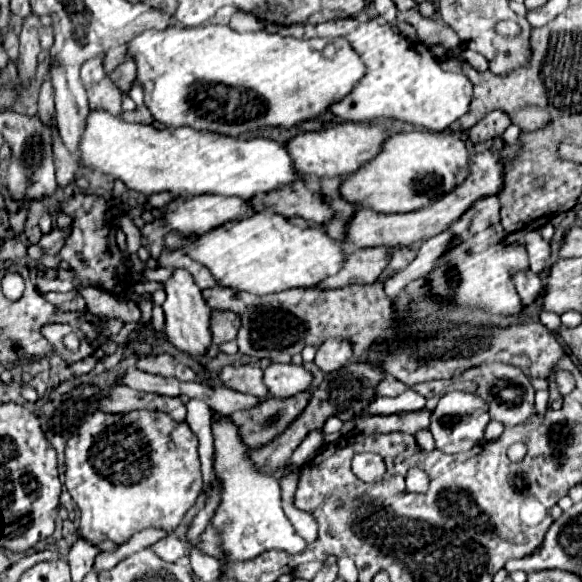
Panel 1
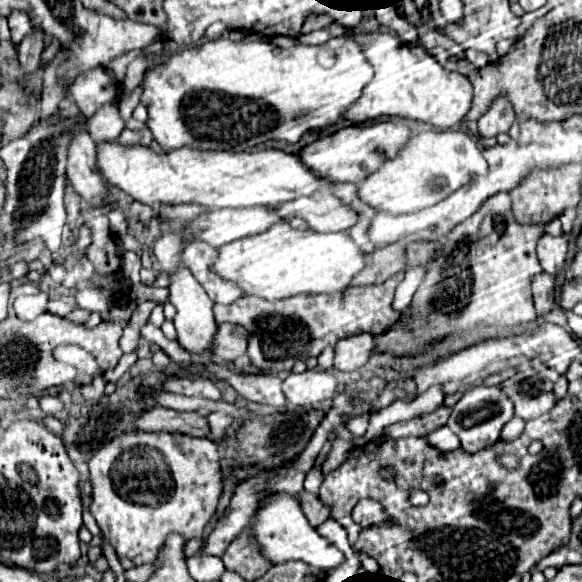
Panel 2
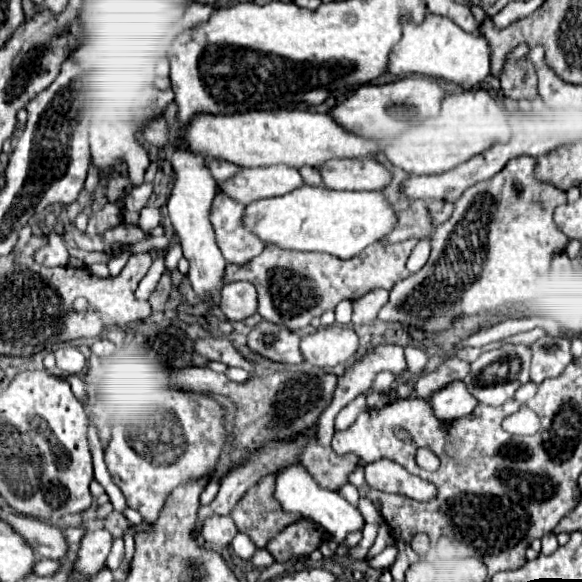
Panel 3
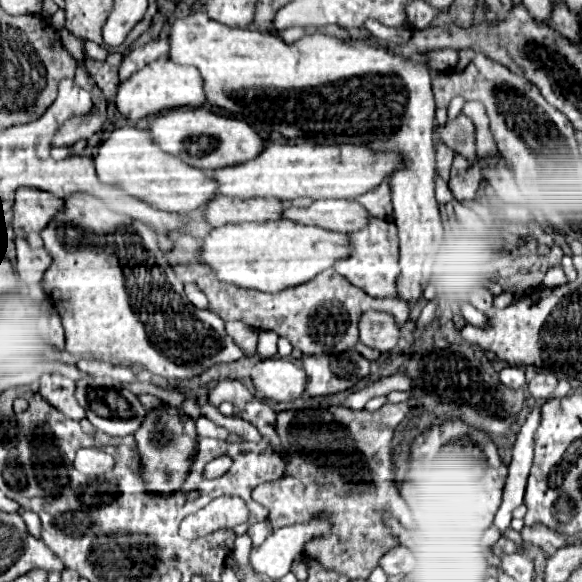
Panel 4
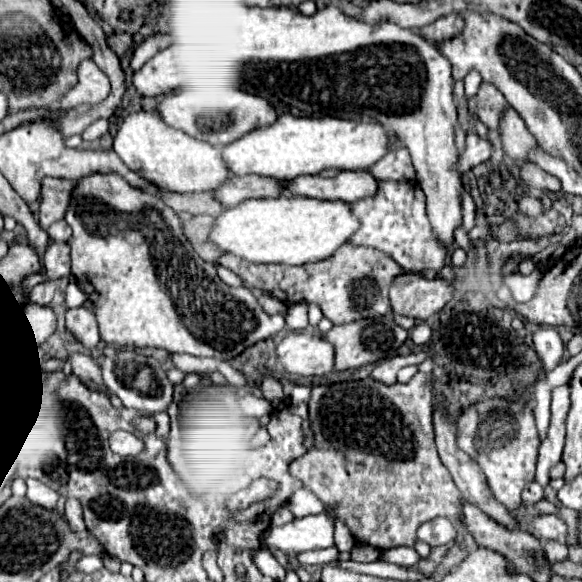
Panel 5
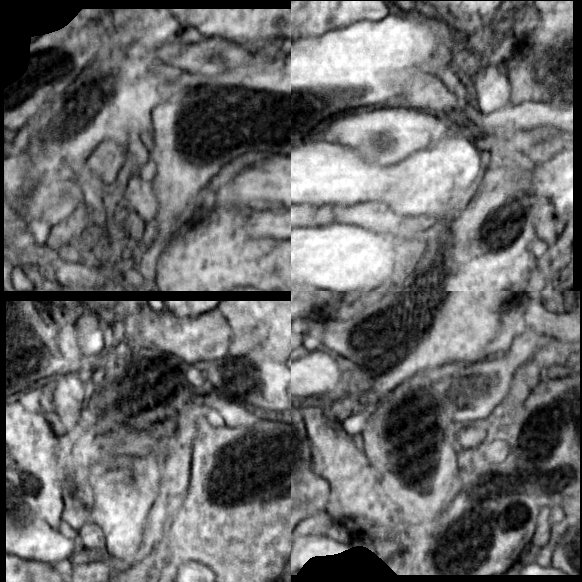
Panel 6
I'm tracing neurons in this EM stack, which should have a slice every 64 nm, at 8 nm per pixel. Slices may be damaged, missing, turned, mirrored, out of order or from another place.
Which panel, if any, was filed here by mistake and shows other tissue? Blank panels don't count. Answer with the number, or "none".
none

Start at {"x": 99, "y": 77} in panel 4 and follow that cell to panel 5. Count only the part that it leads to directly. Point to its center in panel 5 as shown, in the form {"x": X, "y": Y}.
{"x": 120, "y": 41}

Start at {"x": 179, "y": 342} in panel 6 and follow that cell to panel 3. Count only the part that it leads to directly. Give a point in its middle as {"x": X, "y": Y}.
{"x": 239, "y": 300}

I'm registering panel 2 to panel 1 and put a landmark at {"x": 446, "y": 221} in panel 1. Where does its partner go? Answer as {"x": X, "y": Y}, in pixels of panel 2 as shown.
{"x": 454, "y": 221}

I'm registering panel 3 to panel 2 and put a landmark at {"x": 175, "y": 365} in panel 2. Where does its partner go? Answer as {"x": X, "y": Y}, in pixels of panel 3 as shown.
{"x": 191, "y": 322}

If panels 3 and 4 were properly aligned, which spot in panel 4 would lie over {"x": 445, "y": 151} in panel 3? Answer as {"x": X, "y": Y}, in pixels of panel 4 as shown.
{"x": 161, "y": 187}

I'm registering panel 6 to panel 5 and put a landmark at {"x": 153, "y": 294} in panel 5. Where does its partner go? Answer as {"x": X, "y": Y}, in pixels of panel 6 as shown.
{"x": 454, "y": 306}

